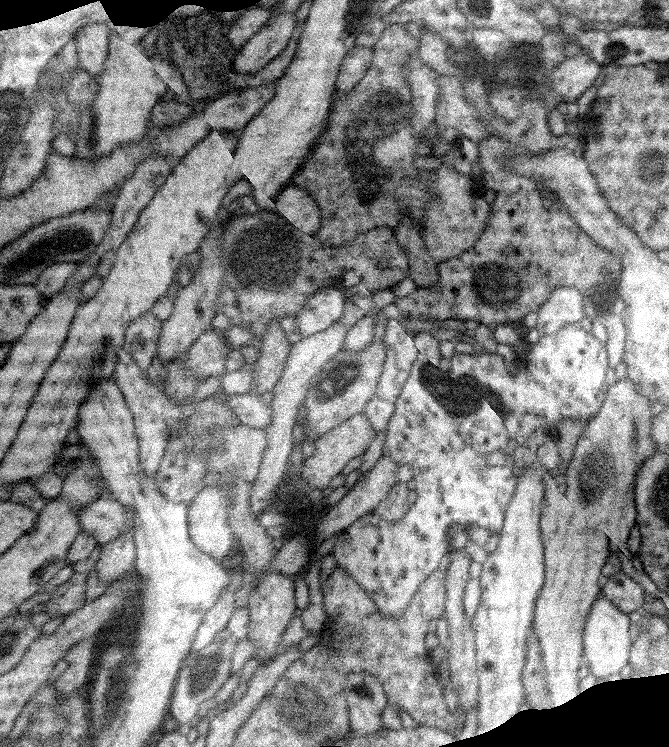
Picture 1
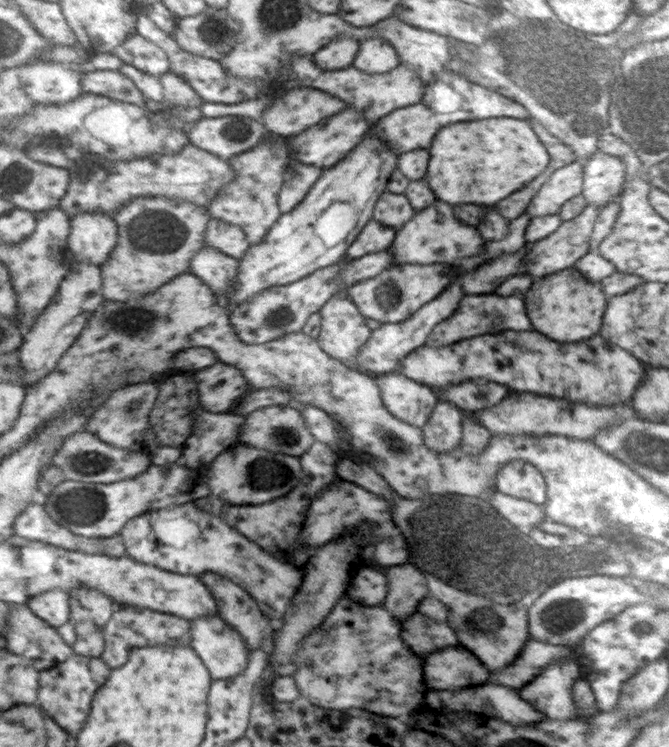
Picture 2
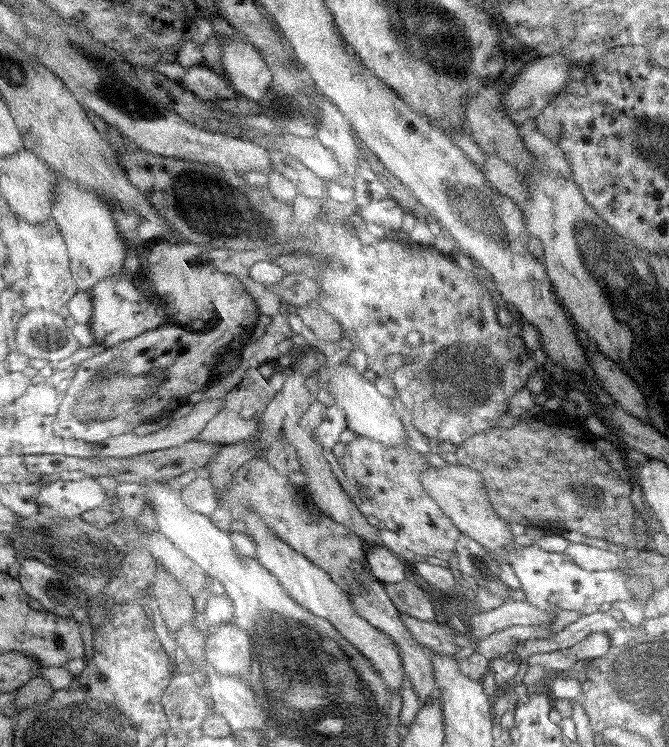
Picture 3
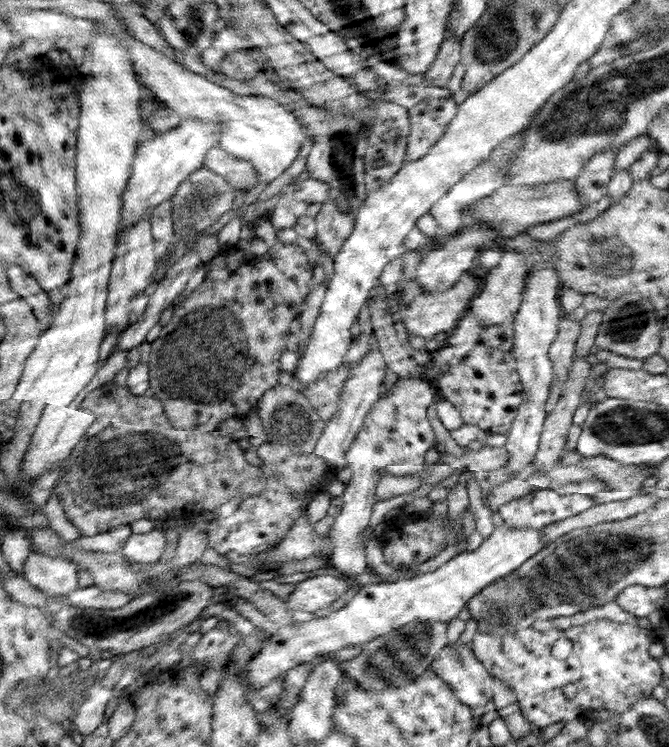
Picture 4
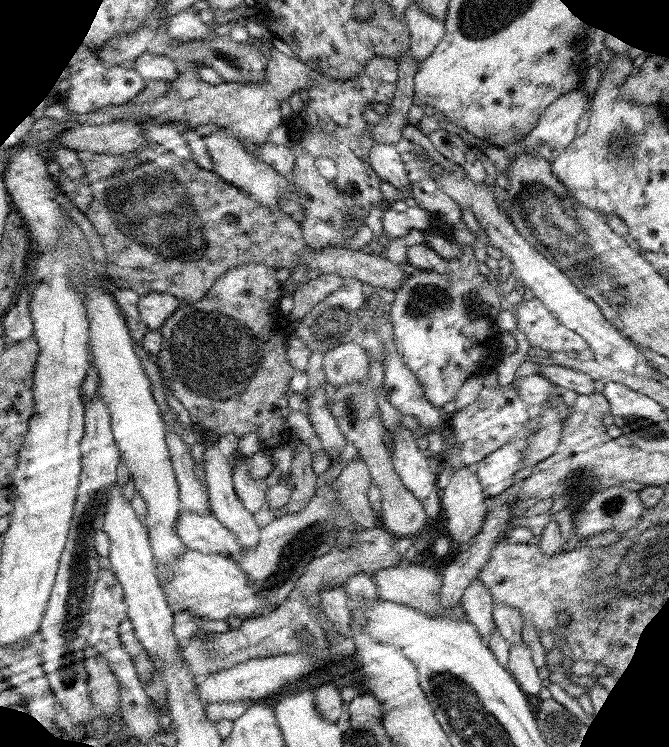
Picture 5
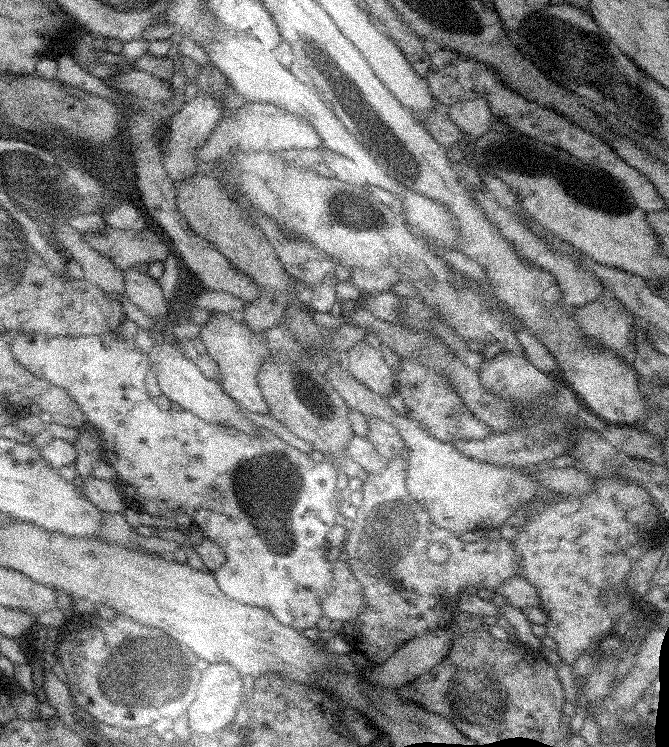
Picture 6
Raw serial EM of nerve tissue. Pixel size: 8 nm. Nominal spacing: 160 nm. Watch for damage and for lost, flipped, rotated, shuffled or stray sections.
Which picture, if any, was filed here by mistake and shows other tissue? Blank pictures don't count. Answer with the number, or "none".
2

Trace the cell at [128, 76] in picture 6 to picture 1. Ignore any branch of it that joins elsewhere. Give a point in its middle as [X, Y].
[119, 554]

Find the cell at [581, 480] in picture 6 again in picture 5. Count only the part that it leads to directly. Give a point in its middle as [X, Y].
[124, 137]

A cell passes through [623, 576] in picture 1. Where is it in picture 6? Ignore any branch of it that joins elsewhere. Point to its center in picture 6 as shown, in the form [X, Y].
[12, 623]

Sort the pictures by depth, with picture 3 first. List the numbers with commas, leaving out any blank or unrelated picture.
3, 4, 5, 1, 6

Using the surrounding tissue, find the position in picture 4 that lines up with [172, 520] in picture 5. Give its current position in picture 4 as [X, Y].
[234, 175]

